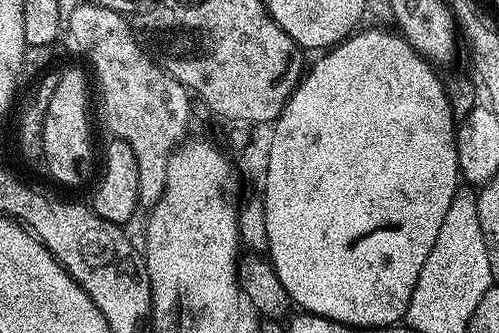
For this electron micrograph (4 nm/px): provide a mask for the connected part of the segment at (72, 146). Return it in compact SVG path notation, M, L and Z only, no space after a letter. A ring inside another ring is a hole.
M79 67L59 71L57 90L49 101L43 126L43 157L47 171L59 183L75 187L87 179L91 171L91 107L87 104L87 75Z

